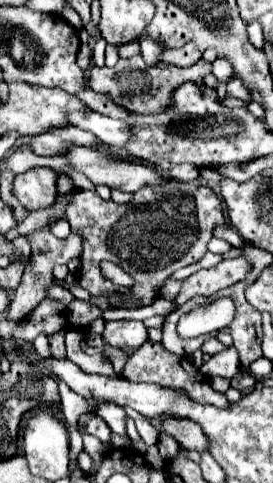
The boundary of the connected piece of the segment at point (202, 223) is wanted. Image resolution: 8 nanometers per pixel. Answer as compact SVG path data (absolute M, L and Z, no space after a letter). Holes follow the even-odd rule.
M170 180L164 186L146 186L134 194L130 204L116 204L112 200L106 202L96 192L77 189L70 194L62 218L68 220L72 232L82 236L84 252L80 286L94 298L106 298L111 308L120 308L119 300L114 297L114 293L118 292L131 293L142 306L152 304L156 298L156 286L168 280L178 268L198 262L206 254L214 226L226 222L222 204L210 188L180 180ZM102 260L120 264L120 268L124 268L124 272L136 280L136 286L125 289L102 278L98 270Z

